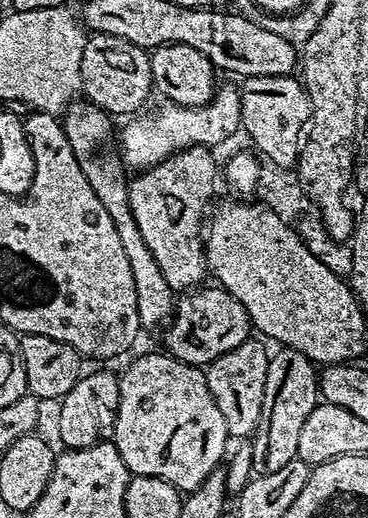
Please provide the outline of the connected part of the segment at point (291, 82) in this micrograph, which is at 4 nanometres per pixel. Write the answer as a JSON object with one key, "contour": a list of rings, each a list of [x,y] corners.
{"contour":[[[256,76],[241,83],[238,95],[242,113],[241,129],[250,137],[253,147],[256,150],[258,148],[259,152],[271,162],[271,167],[282,172],[288,171],[289,166],[291,169],[298,161],[300,135],[310,120],[310,98],[306,95],[305,85],[294,76]]]}

